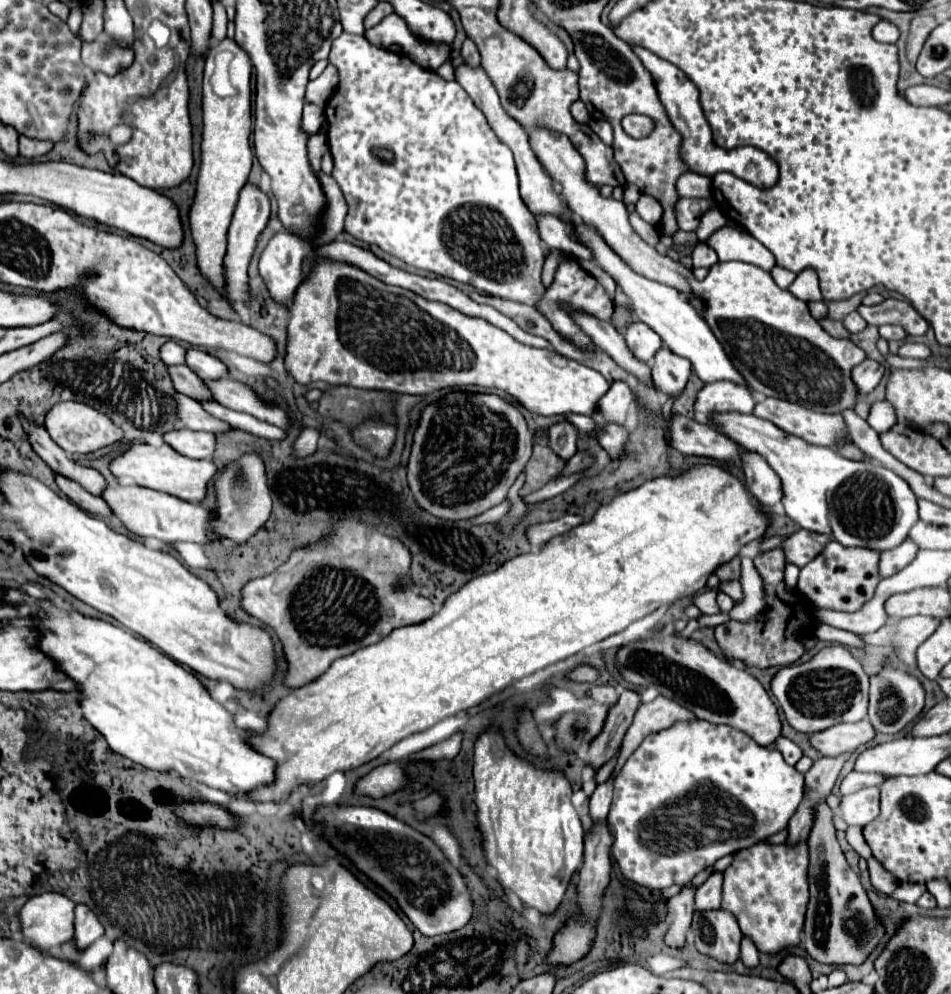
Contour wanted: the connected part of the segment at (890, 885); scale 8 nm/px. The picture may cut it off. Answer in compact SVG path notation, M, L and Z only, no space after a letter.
M870 857L866 863L868 863L868 873L870 873L870 883L872 883L872 887L874 887L878 893L890 895L890 893L898 887L898 881L896 881L874 857Z

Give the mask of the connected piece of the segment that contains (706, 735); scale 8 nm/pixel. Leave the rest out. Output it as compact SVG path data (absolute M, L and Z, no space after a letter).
M702 719L674 723L670 729L662 729L658 733L652 733L650 737L646 737L640 743L640 747L630 755L630 759L626 761L626 765L622 767L618 777L614 779L612 811L608 813L608 827L614 835L614 843L610 847L610 853L616 859L622 875L636 885L642 885L648 889L664 889L670 885L684 885L700 871L714 865L720 857L732 855L732 853L746 849L746 847L752 847L754 843L764 841L774 833L778 833L780 829L784 829L788 825L788 819L794 815L798 803L802 801L802 787L804 787L804 775L798 773L794 767L790 767L778 751L772 751L768 747L758 745L748 733L742 733L738 729L730 729L728 725L714 725L714 723L708 723Z

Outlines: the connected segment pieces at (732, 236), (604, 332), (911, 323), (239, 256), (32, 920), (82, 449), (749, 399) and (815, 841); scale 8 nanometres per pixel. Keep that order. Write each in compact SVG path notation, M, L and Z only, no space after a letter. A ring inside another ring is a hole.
M724 227L716 231L708 241L706 241L716 253L718 261L742 261L742 263L752 263L758 265L766 271L774 267L774 255L750 233L734 227Z
M576 313L576 315L578 315L578 317L574 317L576 323L592 337L592 341L598 347L602 347L602 351L606 351L622 369L626 369L626 373L636 377L640 383L654 387L652 377L650 377L650 365L638 361L630 353L630 349L624 341L624 335L616 327L612 327L604 321L598 321L596 317L588 317L584 313Z
M887 298L880 305L860 305L858 313L868 325L902 325L910 335L924 335L928 323L914 311L914 307L904 299Z
M246 183L240 191L240 199L238 199L238 205L236 205L236 211L234 211L234 217L232 217L232 225L228 229L228 253L226 253L226 259L224 259L224 267L226 267L226 279L228 279L228 285L226 285L226 291L230 295L230 301L242 301L246 303L248 299L248 263L250 263L250 257L254 253L254 247L256 247L256 237L260 235L260 231L264 231L266 223L268 223L268 217L270 217L270 199L268 195L252 185L252 183Z
M42 893L18 911L22 937L40 951L52 951L74 935L74 903L58 893Z
M66 401L66 403L54 405L46 413L44 427L46 427L48 435L52 437L52 441L68 453L92 453L96 449L102 449L102 447L112 445L122 439L122 429L118 429L104 413L98 413L96 409L92 409L84 403L76 403L76 401ZM70 431L74 431L74 437L76 437L74 441L70 439Z
M714 381L706 383L696 397L696 413L698 417L708 417L718 411L742 411L752 413L756 399L750 389L744 385L734 385L732 381Z
M826 803L818 805L816 825L808 837L810 845L810 903L804 923L806 953L824 965L862 965L882 941L886 929L880 923L858 875L850 869L832 825L832 811Z

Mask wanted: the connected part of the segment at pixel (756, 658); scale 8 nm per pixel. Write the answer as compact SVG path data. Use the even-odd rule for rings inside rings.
M782 549L758 553L754 557L754 565L764 579L764 589L766 589L764 611L752 623L730 621L726 625L716 627L714 637L724 653L724 659L728 659L732 663L740 661L746 667L756 667L756 669L792 665L804 653L802 637L810 633L812 617L808 611L808 603L804 601L804 597L798 591L788 591L784 585L784 579L782 579L784 577L784 551Z

